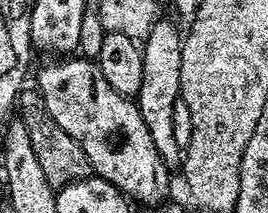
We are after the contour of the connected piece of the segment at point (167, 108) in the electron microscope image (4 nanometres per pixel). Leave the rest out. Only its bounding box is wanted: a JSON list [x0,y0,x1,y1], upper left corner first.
[136,18,184,170]

